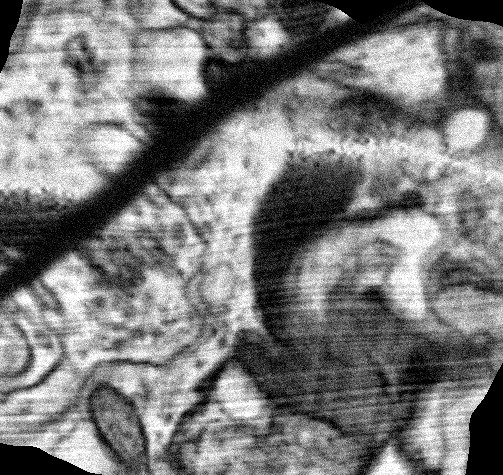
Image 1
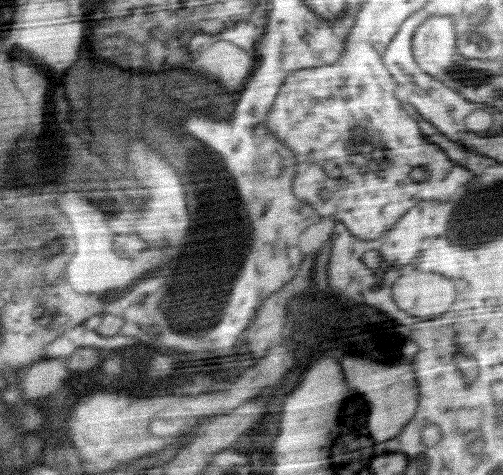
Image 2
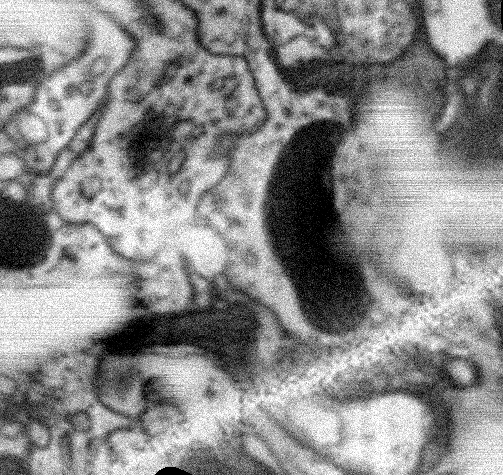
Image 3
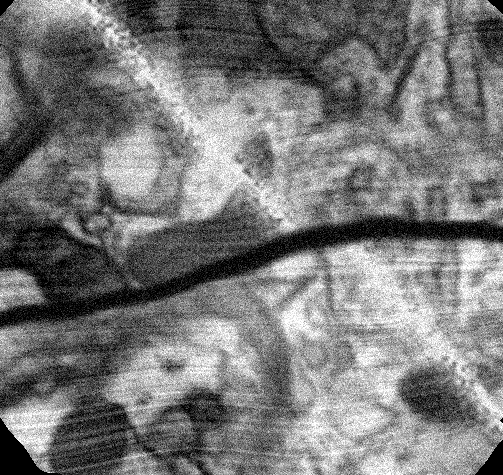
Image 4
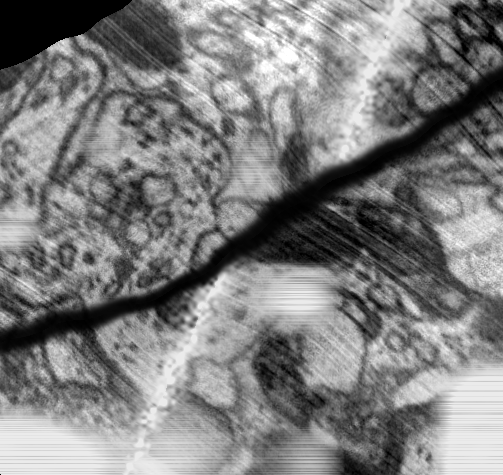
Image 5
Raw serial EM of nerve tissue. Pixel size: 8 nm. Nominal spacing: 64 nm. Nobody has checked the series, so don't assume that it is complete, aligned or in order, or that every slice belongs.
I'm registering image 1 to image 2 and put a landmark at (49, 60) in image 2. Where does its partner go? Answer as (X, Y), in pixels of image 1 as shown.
(402, 455)

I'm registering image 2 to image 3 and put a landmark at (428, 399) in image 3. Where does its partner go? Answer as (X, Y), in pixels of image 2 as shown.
(71, 408)

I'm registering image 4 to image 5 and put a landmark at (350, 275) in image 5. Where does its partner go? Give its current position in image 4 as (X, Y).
(129, 230)

